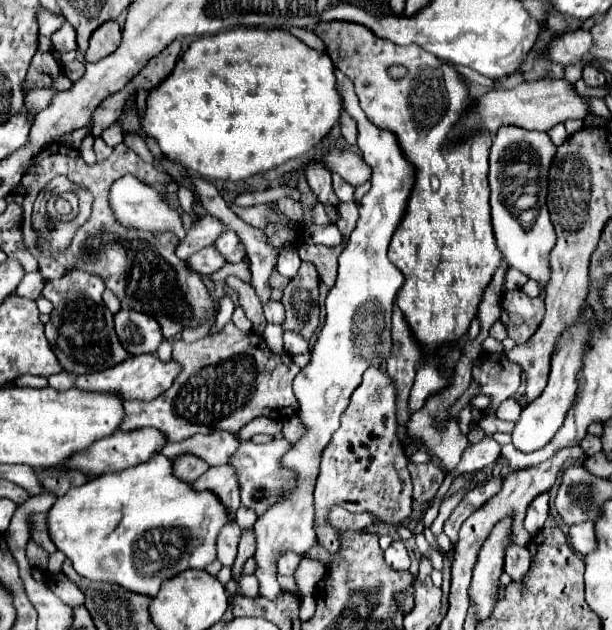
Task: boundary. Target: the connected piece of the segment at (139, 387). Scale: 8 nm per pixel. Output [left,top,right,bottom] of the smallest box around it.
[76,353,182,401]

